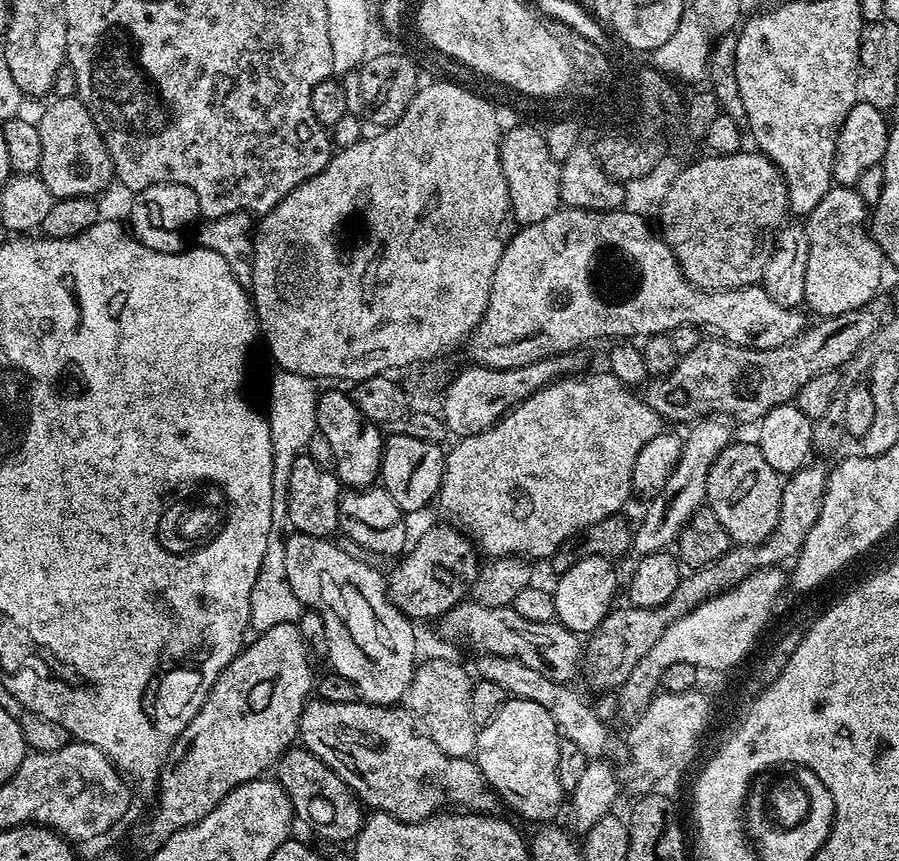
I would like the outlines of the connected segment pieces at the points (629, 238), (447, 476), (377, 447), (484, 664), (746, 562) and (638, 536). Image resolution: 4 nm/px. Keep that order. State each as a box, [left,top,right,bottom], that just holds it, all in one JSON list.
[[470,206,806,368],[438,371,662,562],[316,386,385,490],[477,654,610,759],[582,462,828,689],[633,418,732,554]]

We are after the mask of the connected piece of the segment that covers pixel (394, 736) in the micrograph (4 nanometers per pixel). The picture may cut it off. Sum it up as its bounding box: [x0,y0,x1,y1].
[298,698,501,824]

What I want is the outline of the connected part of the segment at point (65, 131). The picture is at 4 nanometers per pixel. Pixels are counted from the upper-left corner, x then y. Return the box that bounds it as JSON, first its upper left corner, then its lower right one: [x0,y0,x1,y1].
[38,96,114,200]

